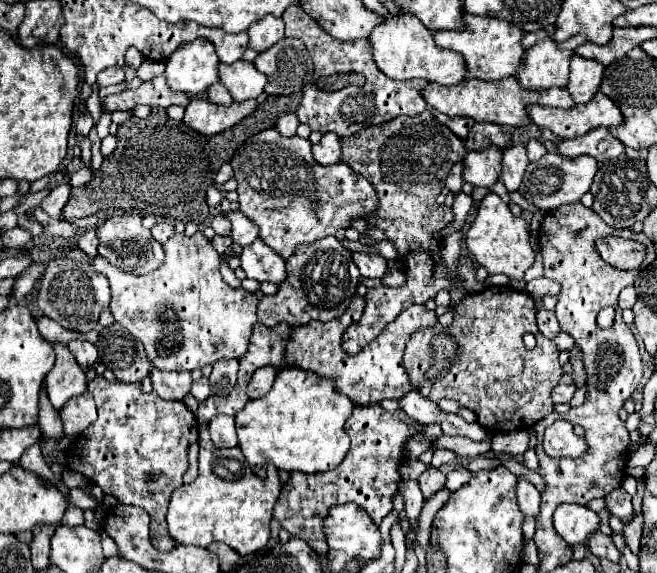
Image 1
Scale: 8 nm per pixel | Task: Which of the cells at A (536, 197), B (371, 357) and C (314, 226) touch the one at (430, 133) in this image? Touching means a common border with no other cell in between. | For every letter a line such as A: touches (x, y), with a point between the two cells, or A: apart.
A: apart
B: touches (378, 335)
C: touches (367, 181)

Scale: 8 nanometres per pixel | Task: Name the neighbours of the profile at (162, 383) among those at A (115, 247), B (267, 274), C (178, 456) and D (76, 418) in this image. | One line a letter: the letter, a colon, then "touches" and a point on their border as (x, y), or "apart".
A: apart
B: apart
C: touches (166, 399)
D: apart

